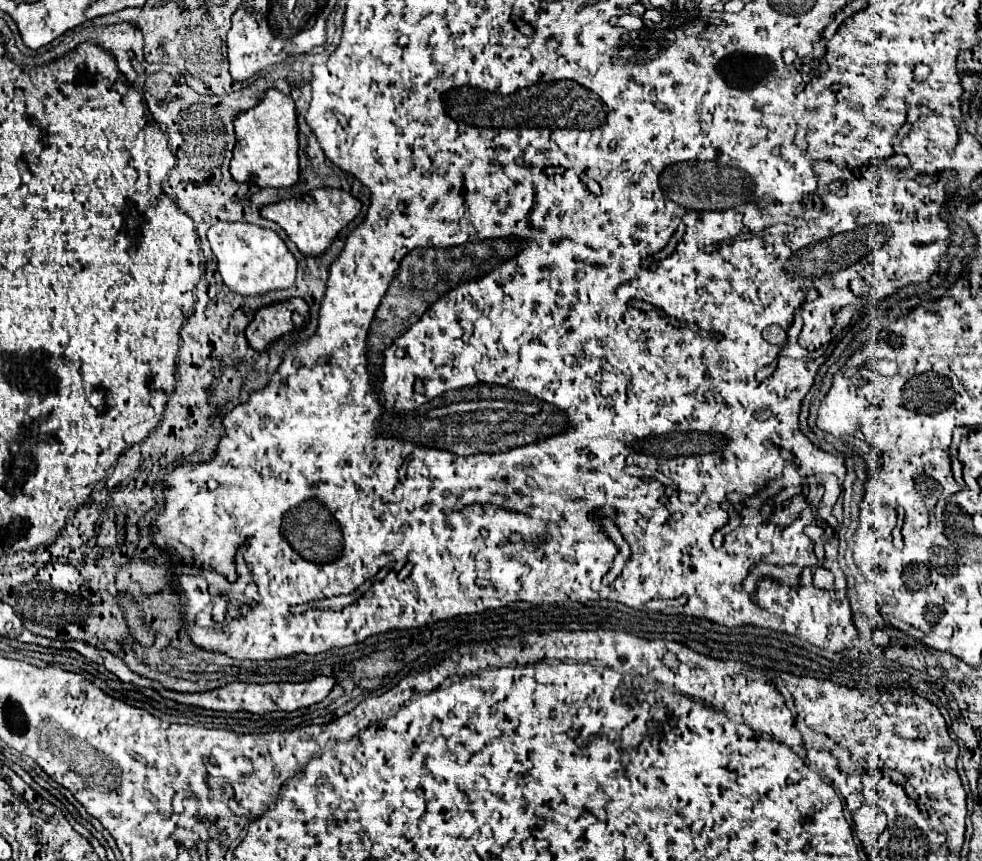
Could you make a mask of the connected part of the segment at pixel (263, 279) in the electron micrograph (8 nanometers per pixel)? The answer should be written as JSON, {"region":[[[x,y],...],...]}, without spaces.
{"region":[[[219,222],[207,230],[207,240],[217,258],[219,274],[231,290],[245,296],[255,296],[295,284],[295,270],[298,266],[295,256],[273,230],[245,222]]]}

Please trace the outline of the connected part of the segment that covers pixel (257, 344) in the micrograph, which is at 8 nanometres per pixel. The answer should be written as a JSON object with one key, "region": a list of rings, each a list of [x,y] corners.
{"region":[[[291,298],[285,302],[263,306],[255,312],[253,320],[245,328],[247,342],[255,350],[265,350],[273,340],[291,332],[295,328],[293,314],[309,318],[309,306],[301,298]]]}

